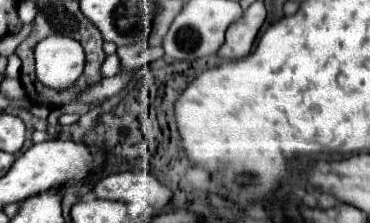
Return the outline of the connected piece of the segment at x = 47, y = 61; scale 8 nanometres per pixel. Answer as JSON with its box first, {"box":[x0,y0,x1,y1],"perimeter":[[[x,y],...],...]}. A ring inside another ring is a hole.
{"box":[35,35,83,89],"perimeter":[[[51,35],[35,47],[35,72],[39,81],[53,89],[71,87],[83,73],[83,47],[65,35]]]}

